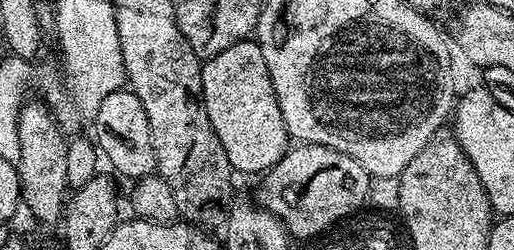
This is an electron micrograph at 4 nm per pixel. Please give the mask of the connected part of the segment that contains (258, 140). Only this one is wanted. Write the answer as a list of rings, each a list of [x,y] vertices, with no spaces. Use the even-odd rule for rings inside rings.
[[[241,39],[236,45],[228,45],[220,53],[202,63],[202,95],[201,102],[207,111],[207,119],[212,123],[224,152],[228,155],[233,170],[258,171],[265,173],[282,160],[288,150],[288,136],[284,117],[280,113],[280,105],[276,101],[276,93],[272,89],[272,77],[268,73],[268,65],[264,65],[264,53],[260,45],[253,39]]]

